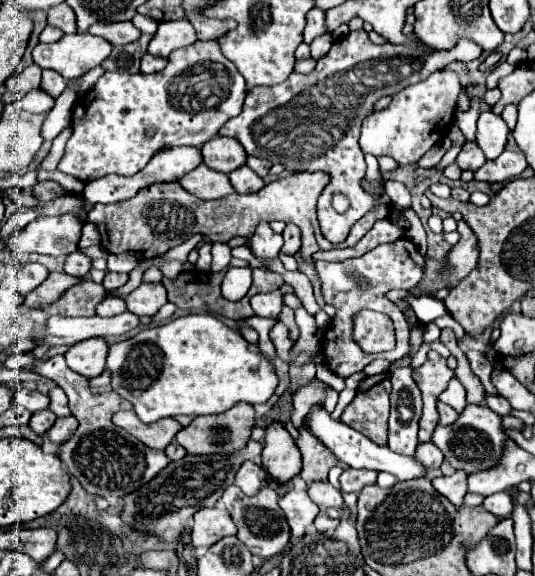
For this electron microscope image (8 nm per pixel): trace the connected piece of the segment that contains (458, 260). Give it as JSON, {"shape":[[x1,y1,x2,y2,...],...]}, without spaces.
{"shape":[[462,220,458,222,458,232,460,232,460,240,446,254,446,264,440,270,440,280,444,282,446,288,454,288,474,268,478,268,478,242,474,232,466,228]]}

